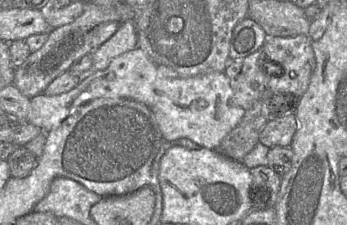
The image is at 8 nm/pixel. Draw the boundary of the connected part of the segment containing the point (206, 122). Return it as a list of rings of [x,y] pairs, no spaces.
[[[139,46],[113,58],[105,69],[87,72],[68,92],[48,96],[38,94],[30,99],[26,121],[48,133],[59,126],[77,107],[97,98],[128,98],[147,105],[153,112],[163,140],[175,141],[188,138],[200,147],[215,150],[222,139],[240,122],[245,110],[230,104],[233,91],[224,72],[211,72],[188,78],[166,78],[158,73],[157,65]]]

